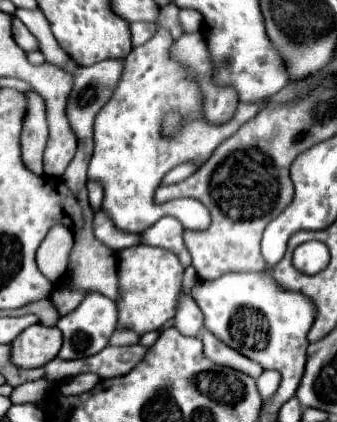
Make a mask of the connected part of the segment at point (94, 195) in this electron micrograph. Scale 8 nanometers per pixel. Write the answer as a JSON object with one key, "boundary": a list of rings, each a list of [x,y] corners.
{"boundary":[[[89,182],[87,188],[89,188],[91,208],[93,208],[93,210],[99,210],[99,208],[101,208],[101,202],[103,202],[103,186],[101,186],[99,182]]]}

